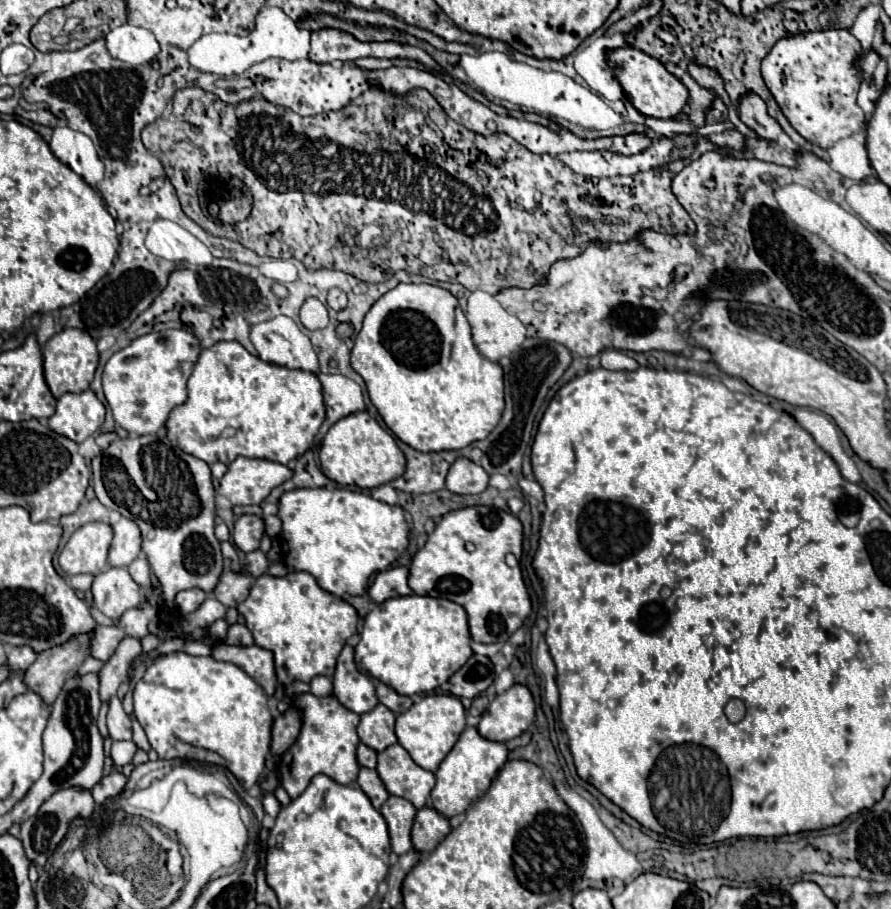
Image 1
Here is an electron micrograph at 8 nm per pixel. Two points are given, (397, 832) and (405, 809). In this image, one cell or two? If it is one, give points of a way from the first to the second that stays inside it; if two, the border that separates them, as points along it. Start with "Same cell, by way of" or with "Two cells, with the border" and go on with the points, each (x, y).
Same cell, by way of (399, 832)

